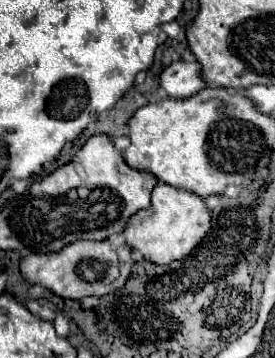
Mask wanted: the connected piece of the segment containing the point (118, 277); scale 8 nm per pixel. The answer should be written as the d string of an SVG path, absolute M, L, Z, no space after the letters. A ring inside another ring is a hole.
M74 241L58 253L30 253L22 259L22 275L36 285L50 289L64 299L82 299L92 295L108 295L124 287L132 271L132 247L128 243L112 245L104 241Z

